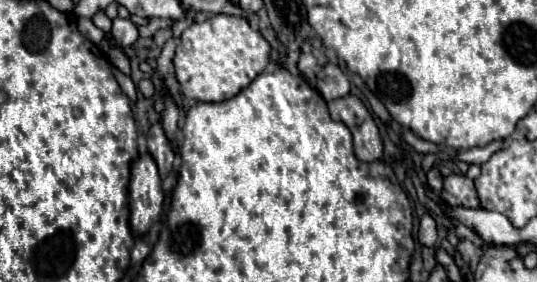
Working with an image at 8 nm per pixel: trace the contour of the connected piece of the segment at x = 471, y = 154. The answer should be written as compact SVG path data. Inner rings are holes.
M492 141L484 147L472 147L468 151L462 151L462 153L456 153L458 159L466 161L466 163L476 163L476 165L482 165L486 163L496 151L500 151L504 147L504 141Z

